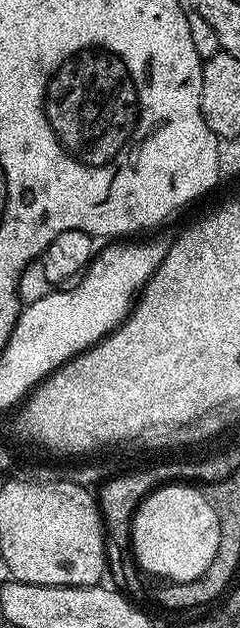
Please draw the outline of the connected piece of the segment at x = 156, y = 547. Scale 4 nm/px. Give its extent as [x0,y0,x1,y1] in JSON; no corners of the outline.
[133,482,220,582]

